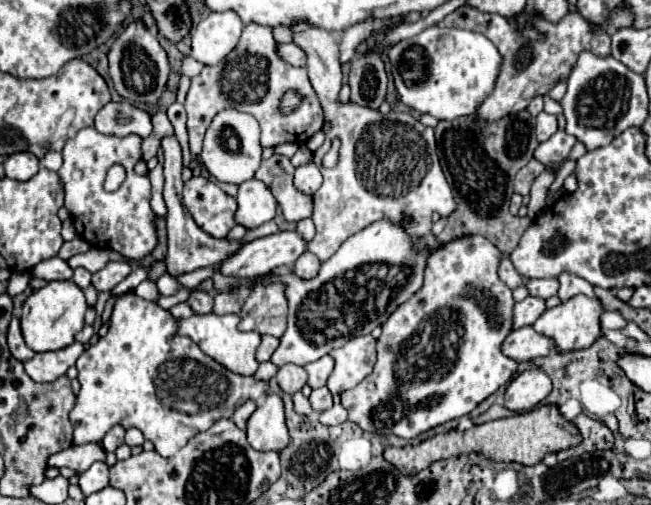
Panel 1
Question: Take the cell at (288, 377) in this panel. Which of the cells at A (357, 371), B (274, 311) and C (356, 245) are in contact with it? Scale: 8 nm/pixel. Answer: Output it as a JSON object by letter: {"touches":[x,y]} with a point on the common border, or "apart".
{"A":"apart","B":"apart","C":{"touches":[292,363]}}

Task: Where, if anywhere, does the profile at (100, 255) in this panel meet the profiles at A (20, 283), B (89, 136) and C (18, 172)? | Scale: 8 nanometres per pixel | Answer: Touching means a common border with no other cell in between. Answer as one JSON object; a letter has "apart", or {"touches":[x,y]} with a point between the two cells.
{"A":"apart","B":{"touches":[114,250]},"C":"apart"}

